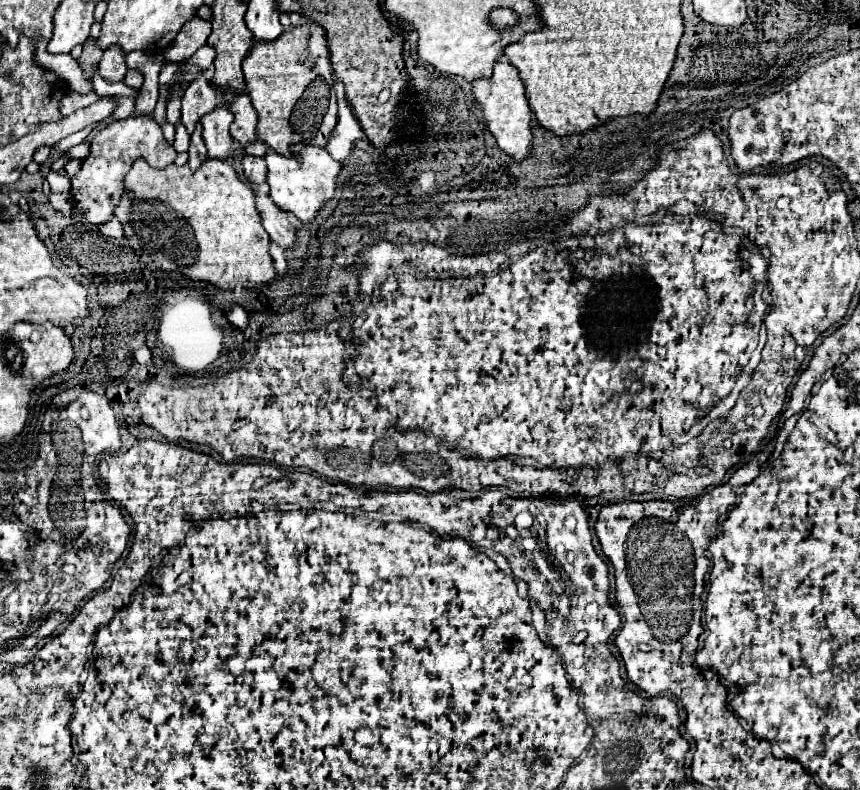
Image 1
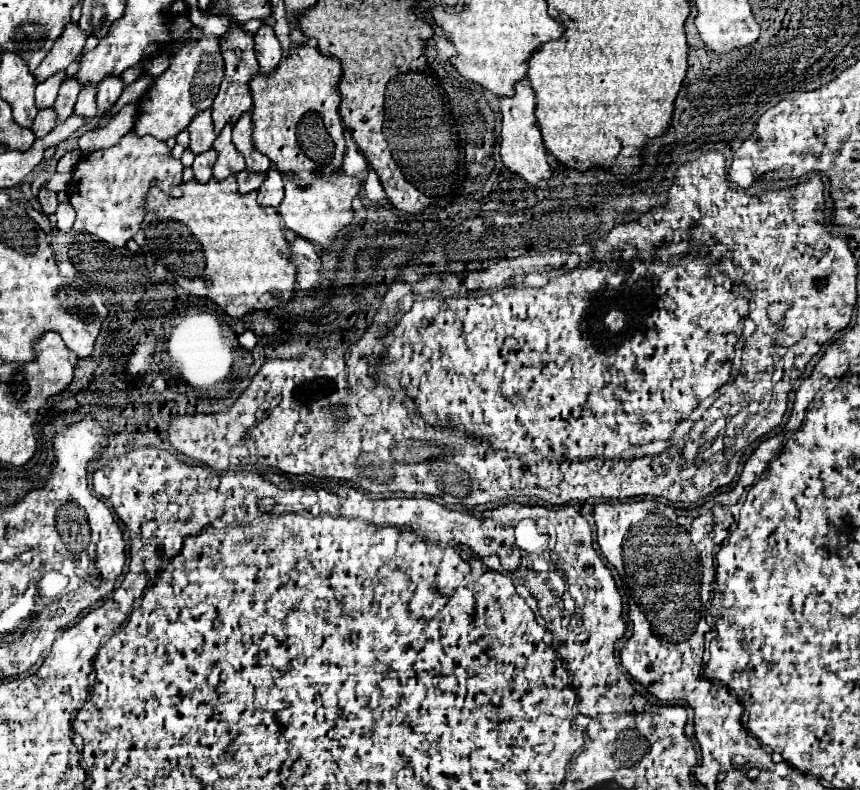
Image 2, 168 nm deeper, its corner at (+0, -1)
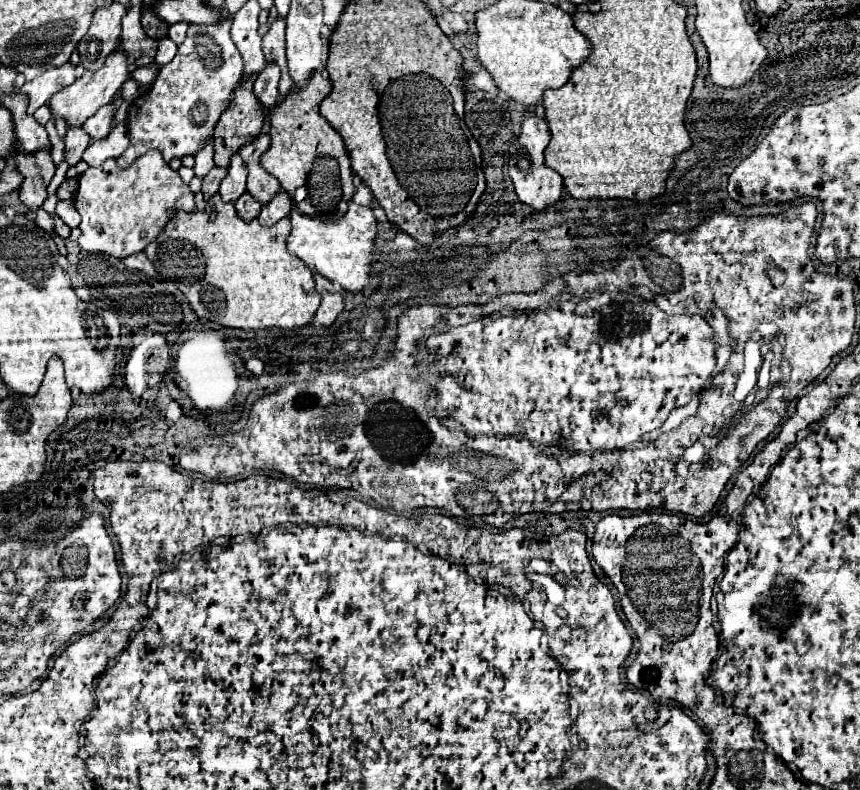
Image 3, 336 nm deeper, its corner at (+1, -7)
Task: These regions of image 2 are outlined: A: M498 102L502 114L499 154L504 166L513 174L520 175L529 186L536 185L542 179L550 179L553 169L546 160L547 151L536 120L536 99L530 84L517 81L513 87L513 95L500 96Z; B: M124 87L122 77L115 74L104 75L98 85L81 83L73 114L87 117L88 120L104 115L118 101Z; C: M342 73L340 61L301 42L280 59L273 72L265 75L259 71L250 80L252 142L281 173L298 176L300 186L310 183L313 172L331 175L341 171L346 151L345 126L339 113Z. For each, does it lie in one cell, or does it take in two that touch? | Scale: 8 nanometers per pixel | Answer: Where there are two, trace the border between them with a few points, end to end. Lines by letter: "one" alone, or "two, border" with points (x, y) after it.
A: one
B: two, border (97, 85), (95, 98), (99, 114)
C: one

